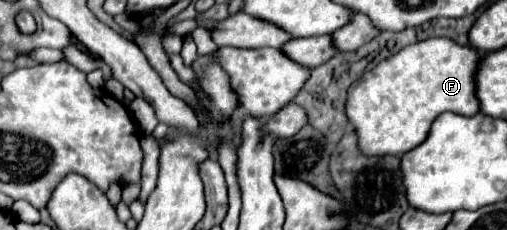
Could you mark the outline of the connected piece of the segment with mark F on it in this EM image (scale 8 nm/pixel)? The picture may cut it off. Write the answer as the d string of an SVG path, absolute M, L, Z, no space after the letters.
M428 38L402 48L388 60L382 60L376 68L366 72L348 90L346 116L354 124L358 134L358 146L366 156L402 156L428 138L432 120L442 112L456 112L462 116L474 116L480 112L480 100L476 100L476 72L482 54L472 46L462 46L450 38Z

